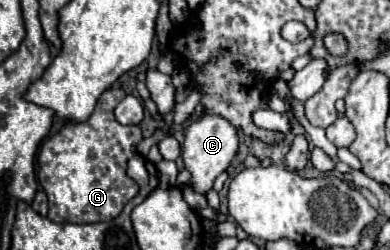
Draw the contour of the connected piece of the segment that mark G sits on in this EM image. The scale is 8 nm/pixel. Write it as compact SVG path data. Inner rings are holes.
M124 88L106 90L86 122L66 124L42 144L38 154L38 182L48 196L50 220L60 224L94 224L112 220L122 212L124 204L136 196L138 184L128 178L124 170L128 152L136 152L142 131L138 126L122 126L114 118L114 108L124 96Z

